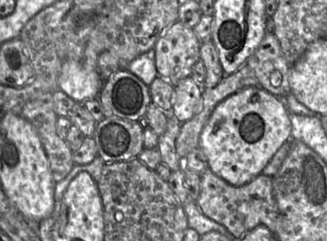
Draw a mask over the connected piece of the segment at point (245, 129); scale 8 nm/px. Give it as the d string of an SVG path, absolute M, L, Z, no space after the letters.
M256 86L228 96L215 107L201 132L199 146L217 176L233 186L243 186L262 174L276 151L291 139L290 111L280 97Z

